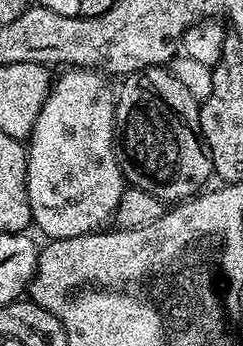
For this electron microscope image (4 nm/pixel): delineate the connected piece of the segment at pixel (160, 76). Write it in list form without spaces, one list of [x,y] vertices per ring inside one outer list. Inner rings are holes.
[[[146,66],[125,75],[121,82],[122,91],[117,91],[114,107],[114,136],[118,163],[122,165],[122,174],[127,183],[156,196],[164,204],[177,204],[195,197],[207,185],[205,182],[212,178],[210,151],[202,140],[200,128],[199,99],[194,98],[192,92],[188,92],[188,88],[184,88],[184,84],[180,84],[169,69],[160,66]]]

